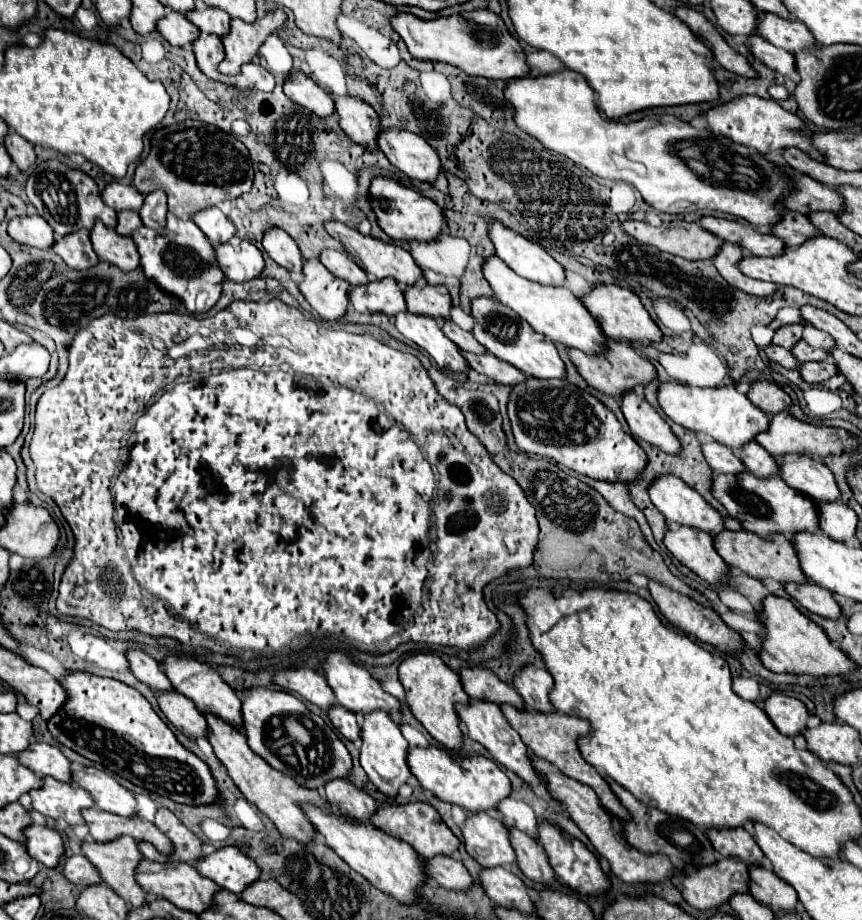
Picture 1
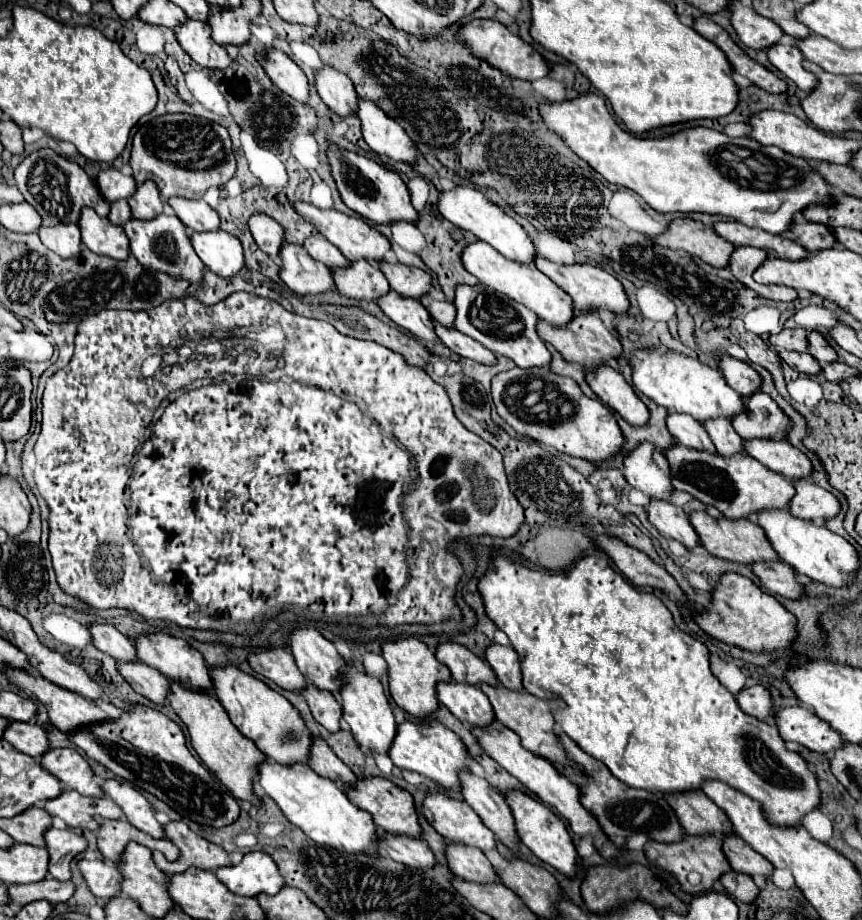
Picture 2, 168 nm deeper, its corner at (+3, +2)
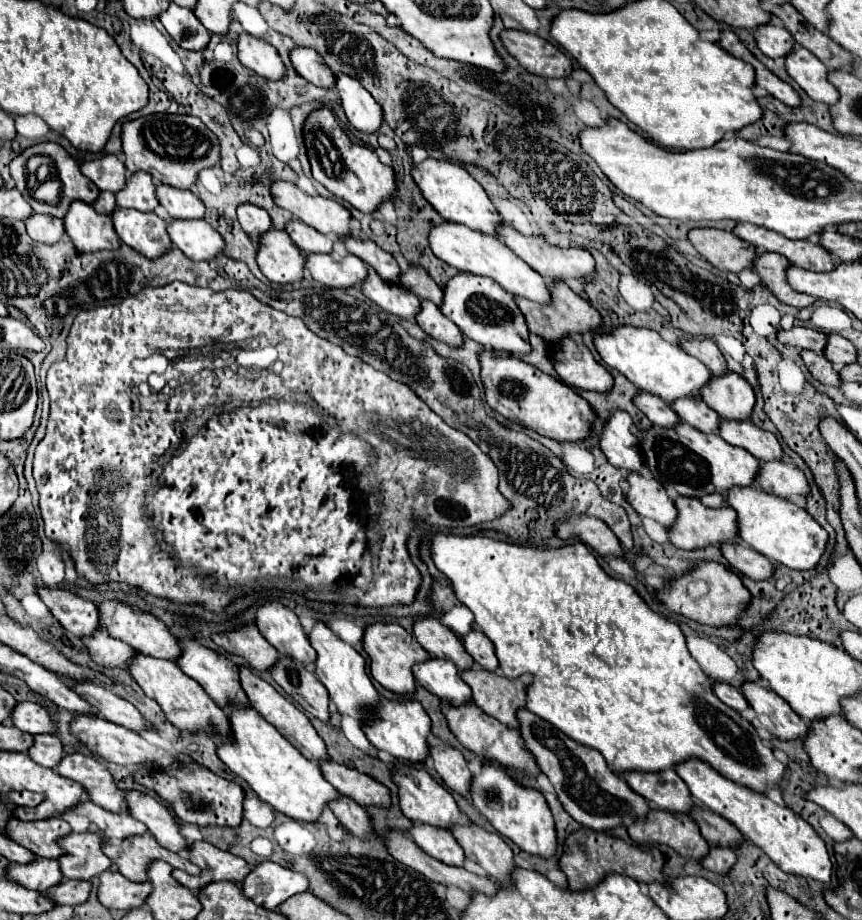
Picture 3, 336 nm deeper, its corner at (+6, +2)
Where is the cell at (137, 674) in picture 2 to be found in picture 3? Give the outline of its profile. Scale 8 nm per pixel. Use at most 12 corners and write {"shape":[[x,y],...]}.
{"shape":[[105,629],[83,637],[91,659],[103,667],[127,671],[135,657],[129,645]]}

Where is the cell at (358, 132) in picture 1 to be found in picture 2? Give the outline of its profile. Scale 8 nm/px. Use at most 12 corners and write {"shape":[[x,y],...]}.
{"shape":[[316,71],[316,91],[338,115],[356,111],[358,95],[344,73]]}

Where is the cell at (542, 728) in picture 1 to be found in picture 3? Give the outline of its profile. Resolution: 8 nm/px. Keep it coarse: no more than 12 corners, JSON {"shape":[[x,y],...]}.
{"shape":[[463,671],[477,707],[511,729],[527,703],[531,674],[519,679]]}

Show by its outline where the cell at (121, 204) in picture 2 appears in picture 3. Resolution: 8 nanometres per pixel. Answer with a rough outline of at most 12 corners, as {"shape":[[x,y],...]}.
{"shape":[[101,193],[93,203],[97,213],[111,215],[117,209],[113,193]]}

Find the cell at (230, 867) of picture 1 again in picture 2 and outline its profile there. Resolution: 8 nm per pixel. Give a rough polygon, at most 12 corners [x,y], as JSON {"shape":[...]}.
{"shape":[[262,851],[216,875],[232,893],[272,897],[286,887]]}

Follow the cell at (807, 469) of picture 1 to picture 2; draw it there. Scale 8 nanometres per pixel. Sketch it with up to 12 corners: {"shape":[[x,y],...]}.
{"shape":[[746,439],[744,451],[788,481],[812,475],[786,439]]}

